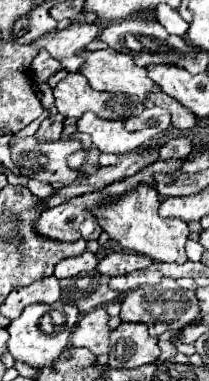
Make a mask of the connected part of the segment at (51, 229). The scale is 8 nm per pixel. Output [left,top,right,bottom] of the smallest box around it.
[34,160,182,242]

